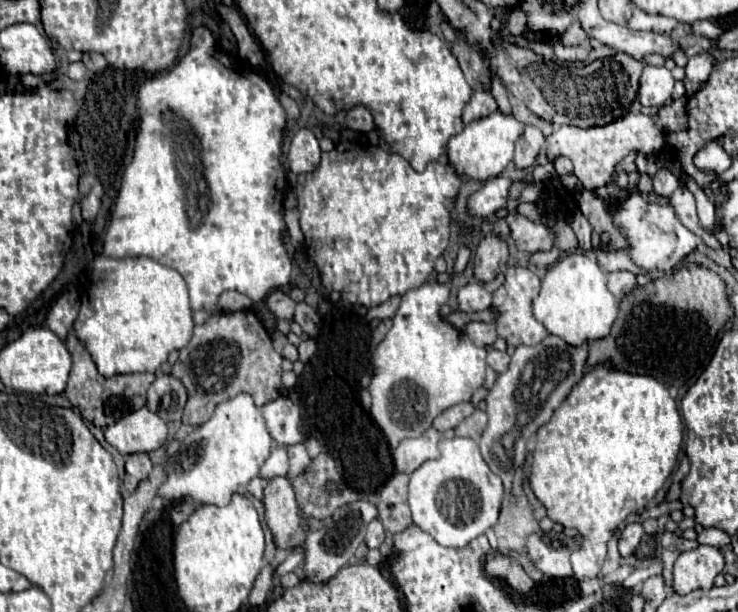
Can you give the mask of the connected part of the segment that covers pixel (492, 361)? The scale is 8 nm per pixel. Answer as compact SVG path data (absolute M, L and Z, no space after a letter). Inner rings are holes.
M490 350L490 352L488 352L486 362L488 362L488 364L490 364L498 374L502 374L502 372L506 372L506 370L508 370L510 354L508 354L508 352L498 352L498 350Z

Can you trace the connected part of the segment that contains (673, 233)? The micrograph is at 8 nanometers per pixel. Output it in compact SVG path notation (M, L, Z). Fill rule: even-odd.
M639 172L628 173L629 184L632 186L632 193L628 200L622 202L622 208L614 214L614 224L626 234L630 242L630 258L634 264L638 264L642 270L660 270L670 272L674 270L688 254L692 254L704 240L690 232L678 216L672 212L672 206L658 206L652 202L646 202L638 192Z

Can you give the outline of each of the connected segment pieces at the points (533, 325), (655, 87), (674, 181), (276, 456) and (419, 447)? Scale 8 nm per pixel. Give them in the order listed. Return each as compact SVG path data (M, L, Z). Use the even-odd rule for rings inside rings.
M520 266L508 267L505 275L505 282L502 288L498 288L494 292L494 302L492 306L498 310L500 318L496 322L496 332L500 338L504 338L510 346L520 346L520 344L528 344L534 346L538 342L542 342L542 338L548 336L548 330L534 318L532 314L532 302L538 296L540 290L540 278L528 270L528 268L520 268Z
M646 66L640 78L640 94L638 100L646 108L660 108L672 100L672 88L674 88L674 78L668 68L656 68L656 66Z
M662 168L662 170L656 172L656 176L654 176L654 192L662 194L662 196L672 196L672 192L678 186L680 186L680 182L678 182L678 178L670 170Z
M280 446L280 448L272 450L268 460L262 464L260 478L272 480L276 476L286 476L286 472L288 472L288 454L286 454L286 448Z
M434 428L426 430L420 438L404 440L394 452L396 470L412 474L418 466L422 466L422 462L438 458L438 442L440 442L440 432Z

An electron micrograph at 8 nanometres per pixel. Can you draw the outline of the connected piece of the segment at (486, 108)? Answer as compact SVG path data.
M476 90L470 98L470 102L466 104L464 108L464 114L462 114L462 120L468 124L472 120L480 120L488 114L492 114L494 110L498 110L498 104L494 100L494 96L490 92L484 92L484 90Z

